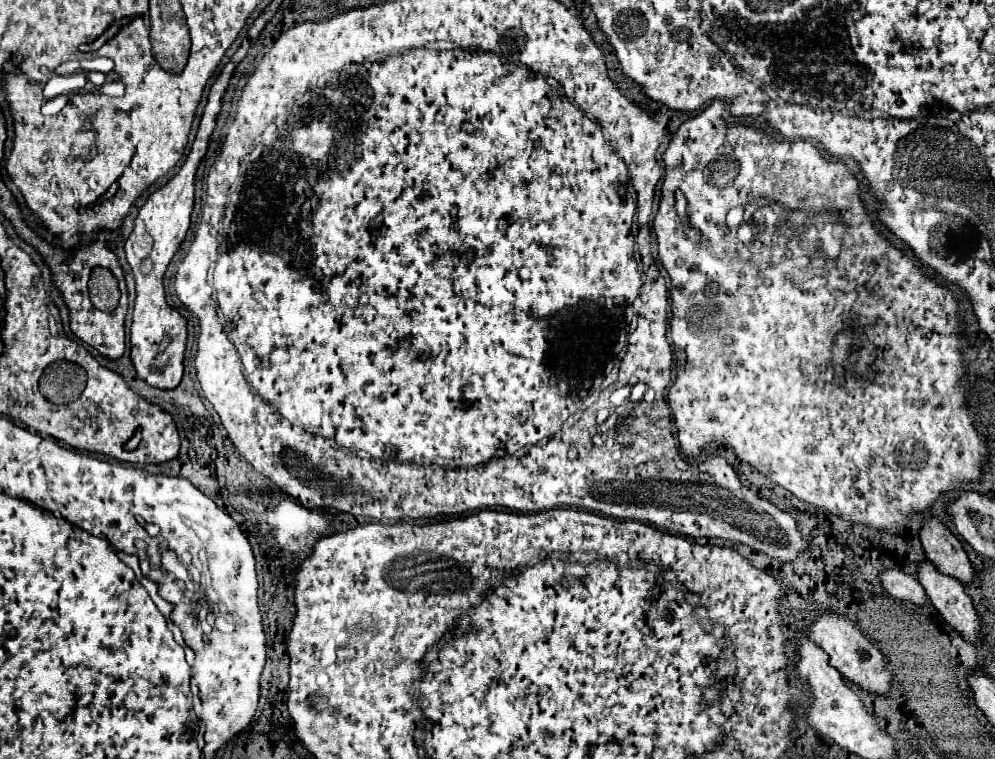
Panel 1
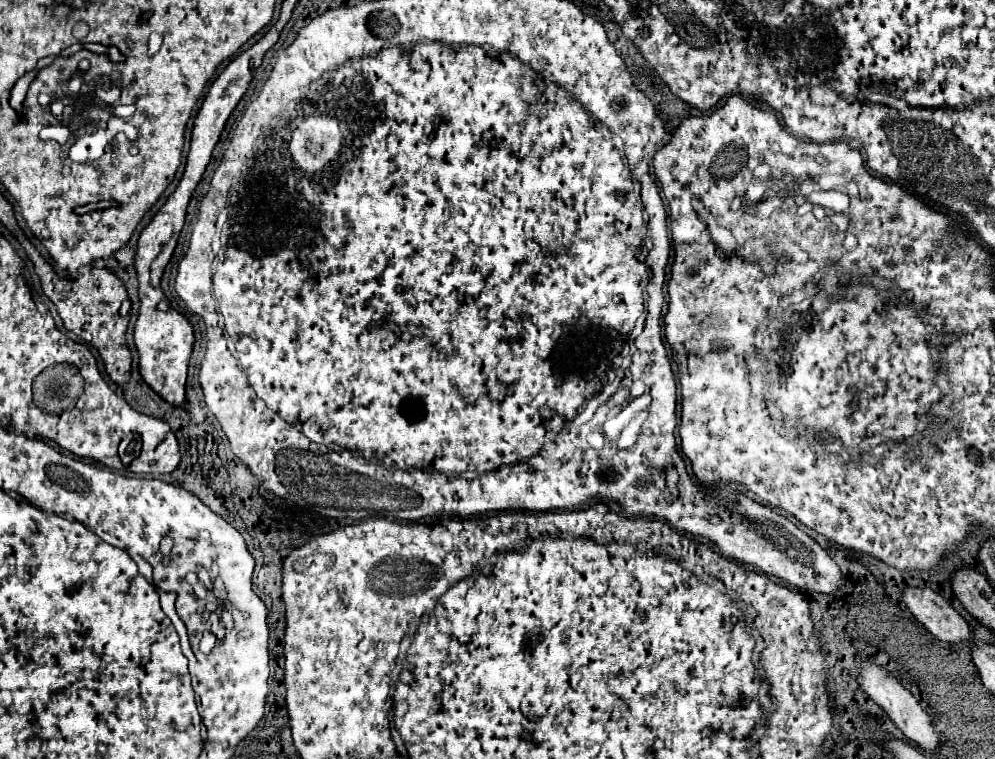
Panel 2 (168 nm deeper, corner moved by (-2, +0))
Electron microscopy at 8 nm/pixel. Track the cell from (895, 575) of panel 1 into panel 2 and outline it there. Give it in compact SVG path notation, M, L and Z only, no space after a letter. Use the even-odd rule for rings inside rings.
M908 587L904 591L904 603L910 613L938 639L944 643L964 643L970 641L970 627L960 613L956 613L950 603L936 591L924 587Z

